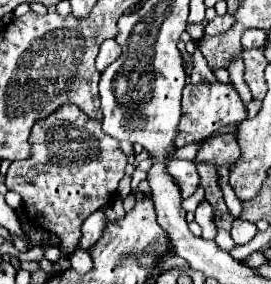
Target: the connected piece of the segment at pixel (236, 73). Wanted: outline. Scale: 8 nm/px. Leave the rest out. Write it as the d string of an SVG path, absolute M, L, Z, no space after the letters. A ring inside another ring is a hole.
M237 57L237 59L233 59L233 63L229 65L229 75L231 75L231 83L233 83L233 87L239 91L239 95L241 95L241 101L243 103L249 103L253 97L251 97L251 91L249 91L249 87L247 87L247 83L243 81L243 59L241 57Z

